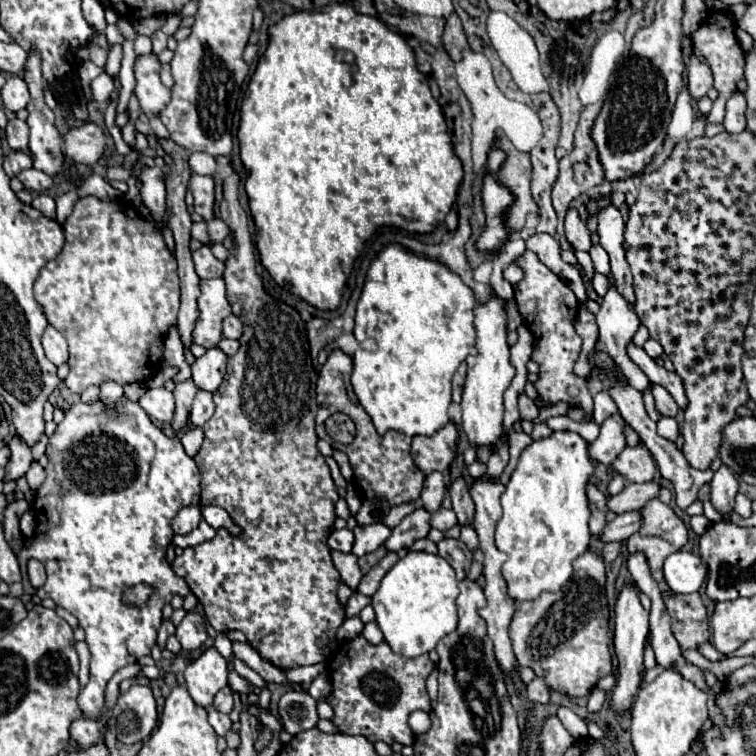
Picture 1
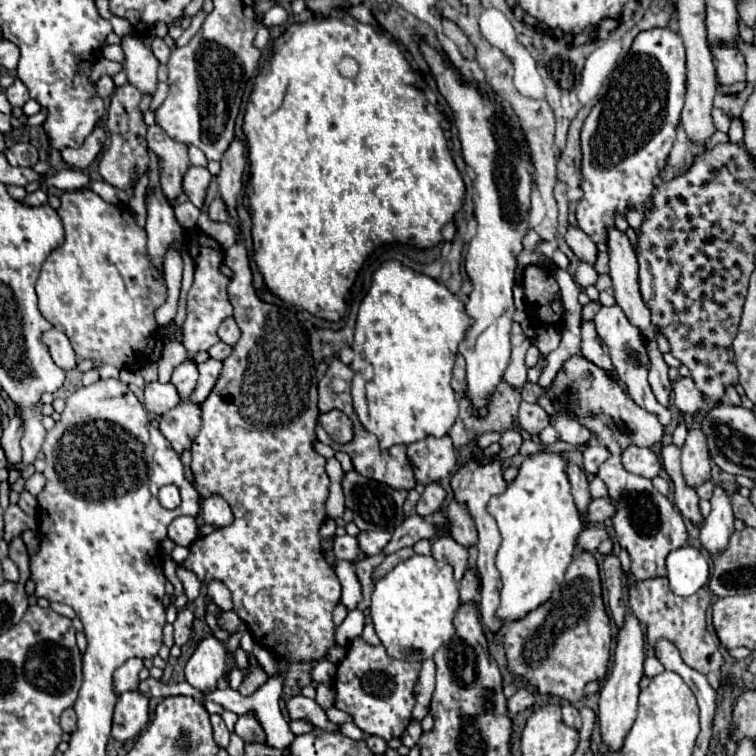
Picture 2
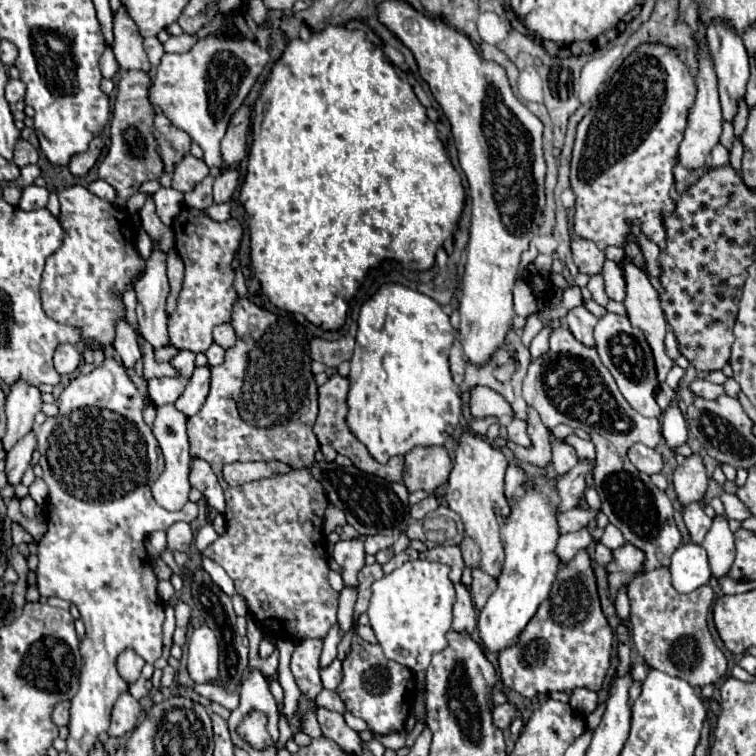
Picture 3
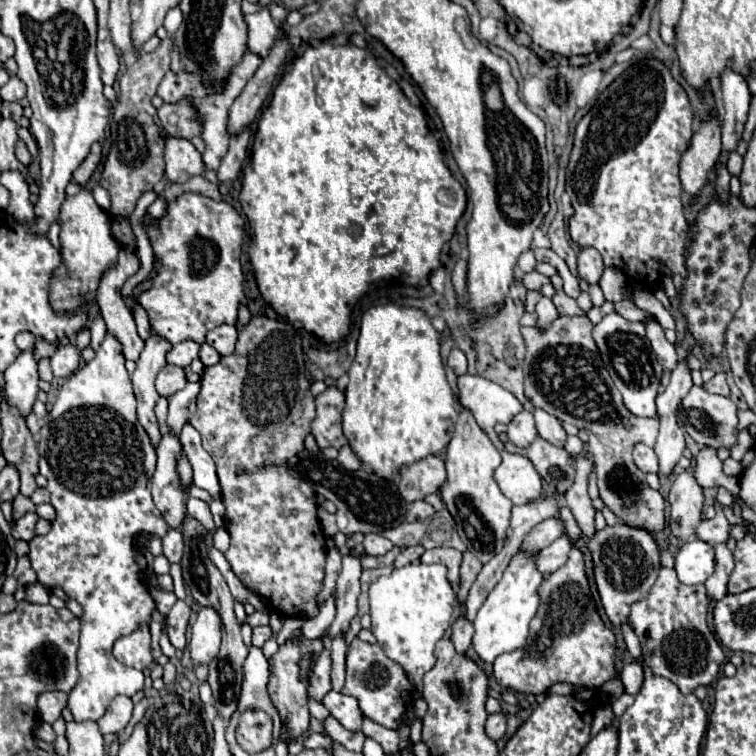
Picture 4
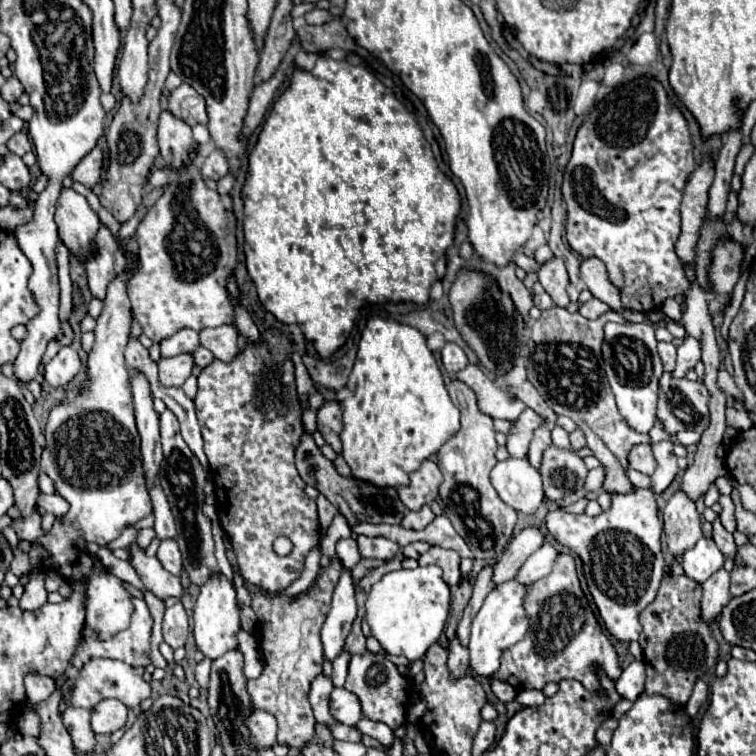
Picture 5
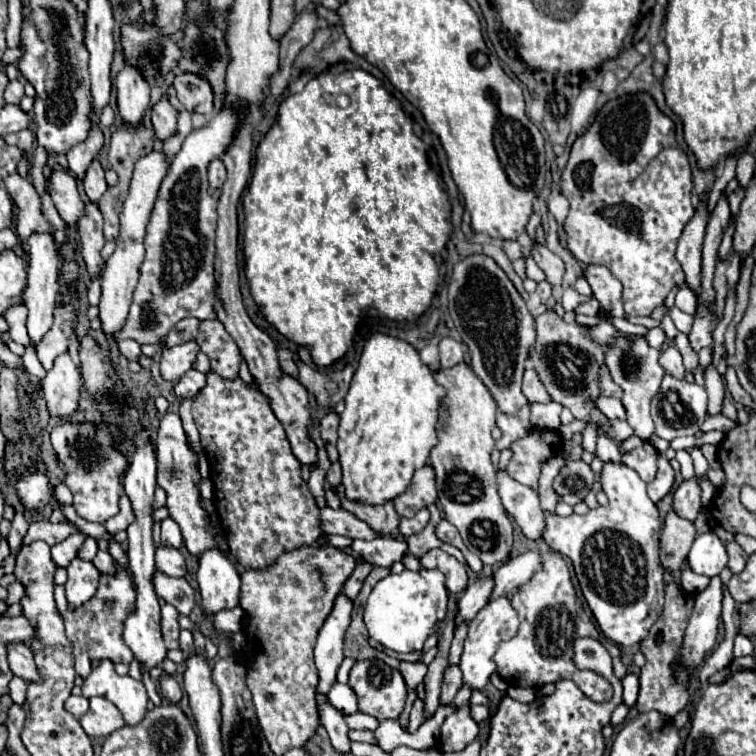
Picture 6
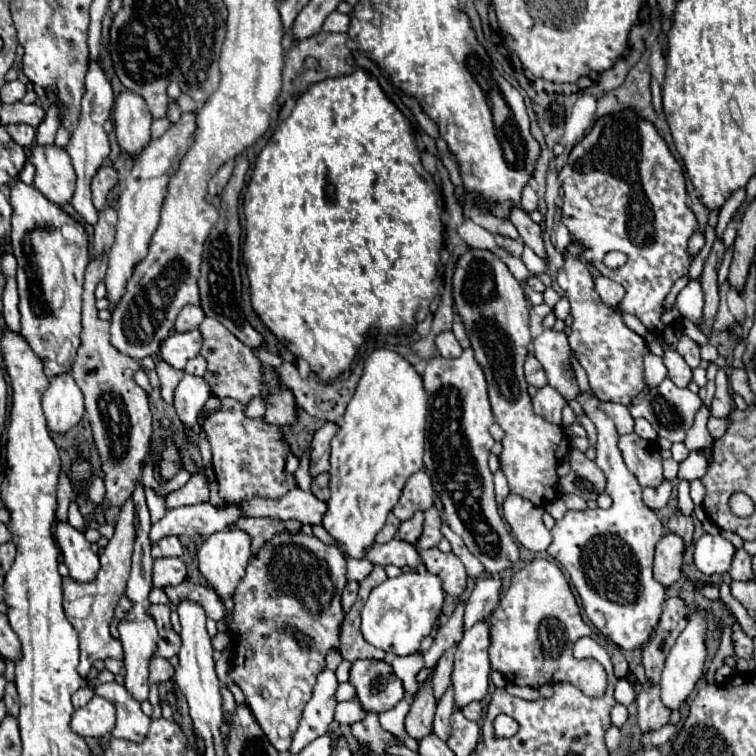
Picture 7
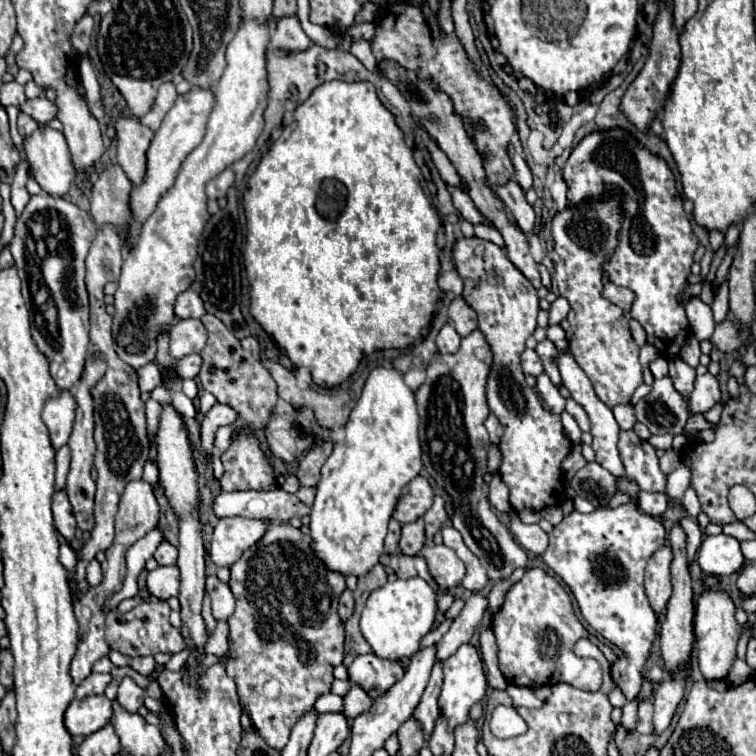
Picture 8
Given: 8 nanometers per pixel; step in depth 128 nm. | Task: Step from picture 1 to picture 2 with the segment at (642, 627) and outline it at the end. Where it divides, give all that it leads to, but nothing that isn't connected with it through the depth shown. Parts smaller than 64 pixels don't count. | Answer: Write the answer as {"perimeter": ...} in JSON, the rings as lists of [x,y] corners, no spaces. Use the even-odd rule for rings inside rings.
{"perimeter":[[[626,612],[624,624],[618,632],[618,646],[614,650],[614,666],[612,666],[608,680],[604,682],[604,686],[600,690],[600,728],[602,728],[602,738],[608,746],[608,750],[622,748],[626,732],[634,724],[636,704],[638,704],[638,694],[640,694],[638,684],[640,684],[640,678],[644,676],[642,674],[644,642],[646,642],[646,638],[644,638],[640,620],[632,612]]]}

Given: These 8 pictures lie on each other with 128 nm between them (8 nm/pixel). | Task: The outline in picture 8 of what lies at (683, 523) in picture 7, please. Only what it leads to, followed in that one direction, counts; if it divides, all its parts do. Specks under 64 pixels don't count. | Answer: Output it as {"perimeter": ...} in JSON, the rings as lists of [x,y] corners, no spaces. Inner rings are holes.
{"perimeter":[[[674,524],[670,530],[670,546],[674,552],[672,560],[672,596],[668,602],[668,614],[662,624],[660,632],[660,644],[662,644],[662,658],[664,664],[670,672],[670,668],[676,668],[680,662],[690,660],[692,656],[692,618],[694,618],[694,594],[692,594],[692,582],[690,582],[690,572],[686,564],[686,532],[682,530],[680,524]]]}

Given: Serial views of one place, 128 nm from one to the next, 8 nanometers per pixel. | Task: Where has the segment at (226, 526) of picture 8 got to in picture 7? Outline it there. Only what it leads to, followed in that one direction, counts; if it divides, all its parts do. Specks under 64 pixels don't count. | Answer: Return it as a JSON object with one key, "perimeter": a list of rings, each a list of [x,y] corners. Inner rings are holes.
{"perimeter":[[[222,530],[222,532],[214,532],[212,536],[208,536],[208,540],[204,540],[204,544],[198,550],[198,562],[200,562],[200,572],[206,580],[206,584],[218,594],[220,600],[228,600],[234,596],[238,582],[244,576],[246,564],[250,560],[250,536],[246,536],[246,532],[242,530]]]}

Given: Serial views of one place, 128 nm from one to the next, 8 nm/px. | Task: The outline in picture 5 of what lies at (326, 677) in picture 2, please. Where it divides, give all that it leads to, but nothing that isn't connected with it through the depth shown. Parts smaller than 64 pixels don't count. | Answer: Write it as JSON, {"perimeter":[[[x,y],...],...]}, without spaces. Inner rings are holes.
{"perimeter":[[[342,650],[336,658],[334,658],[334,670],[332,670],[332,682],[334,686],[344,686],[346,682],[346,674],[348,674],[348,662],[350,662],[350,654],[346,650]]]}

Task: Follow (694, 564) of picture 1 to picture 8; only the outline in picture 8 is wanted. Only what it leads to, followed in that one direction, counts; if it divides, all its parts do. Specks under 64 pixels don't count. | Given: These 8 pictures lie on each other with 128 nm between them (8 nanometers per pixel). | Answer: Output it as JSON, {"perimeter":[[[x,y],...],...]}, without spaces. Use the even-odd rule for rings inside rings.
{"perimeter":[[[706,536],[698,548],[698,564],[706,574],[730,576],[744,564],[740,542],[732,536]]]}

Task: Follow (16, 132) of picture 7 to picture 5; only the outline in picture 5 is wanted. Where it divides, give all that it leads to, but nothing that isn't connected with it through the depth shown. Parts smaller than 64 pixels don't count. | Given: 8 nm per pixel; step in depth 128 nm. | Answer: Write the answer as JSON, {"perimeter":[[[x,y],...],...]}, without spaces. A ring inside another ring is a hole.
{"perimeter":[[[18,132],[18,134],[14,134],[14,136],[8,140],[6,146],[8,146],[10,152],[14,152],[14,154],[18,154],[18,156],[24,156],[26,152],[32,150],[32,144],[30,144],[30,138],[28,138],[26,132]]]}

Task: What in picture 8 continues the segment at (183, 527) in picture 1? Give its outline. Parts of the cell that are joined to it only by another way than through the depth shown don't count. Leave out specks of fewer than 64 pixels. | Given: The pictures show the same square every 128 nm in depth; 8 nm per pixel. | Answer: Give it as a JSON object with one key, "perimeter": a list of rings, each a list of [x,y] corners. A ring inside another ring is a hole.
{"perimeter":[[[158,566],[156,570],[152,570],[148,574],[150,582],[150,594],[154,594],[160,600],[168,600],[172,596],[178,596],[178,588],[180,588],[180,572],[178,566]]]}

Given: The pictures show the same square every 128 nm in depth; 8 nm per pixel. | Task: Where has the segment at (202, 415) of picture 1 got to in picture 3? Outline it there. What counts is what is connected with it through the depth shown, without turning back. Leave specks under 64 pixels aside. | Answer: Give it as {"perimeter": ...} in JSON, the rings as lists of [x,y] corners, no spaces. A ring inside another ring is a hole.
{"perimeter":[[[166,404],[156,410],[156,420],[152,426],[154,436],[160,442],[160,448],[162,448],[164,460],[166,460],[166,468],[164,468],[162,476],[152,484],[152,494],[154,494],[154,500],[170,512],[176,512],[178,508],[182,508],[190,494],[188,472],[190,472],[192,460],[190,460],[190,444],[188,444],[188,434],[186,434],[186,420],[188,418],[180,410],[176,410],[172,404]]]}

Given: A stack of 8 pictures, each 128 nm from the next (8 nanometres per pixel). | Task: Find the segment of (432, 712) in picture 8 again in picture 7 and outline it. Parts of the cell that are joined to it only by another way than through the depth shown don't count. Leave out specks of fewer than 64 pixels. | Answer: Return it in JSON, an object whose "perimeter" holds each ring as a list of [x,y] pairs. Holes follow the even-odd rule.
{"perimeter":[[[456,646],[448,648],[442,658],[438,660],[436,664],[436,670],[434,670],[434,678],[432,678],[432,686],[434,686],[434,696],[436,700],[446,692],[446,688],[450,686],[452,682],[452,668],[454,668],[454,652],[456,652]]]}

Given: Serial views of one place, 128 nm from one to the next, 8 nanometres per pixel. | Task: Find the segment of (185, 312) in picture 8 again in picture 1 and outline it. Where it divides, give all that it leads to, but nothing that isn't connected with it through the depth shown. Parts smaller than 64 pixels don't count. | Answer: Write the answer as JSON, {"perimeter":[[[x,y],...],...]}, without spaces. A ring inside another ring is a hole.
{"perimeter":[[[194,380],[176,384],[176,390],[174,390],[176,414],[174,414],[174,420],[172,420],[172,430],[174,430],[176,434],[180,434],[182,428],[186,426],[186,422],[188,422],[188,414],[190,414],[190,408],[192,408],[192,400],[194,400],[196,390],[198,390],[198,388],[196,388]]]}

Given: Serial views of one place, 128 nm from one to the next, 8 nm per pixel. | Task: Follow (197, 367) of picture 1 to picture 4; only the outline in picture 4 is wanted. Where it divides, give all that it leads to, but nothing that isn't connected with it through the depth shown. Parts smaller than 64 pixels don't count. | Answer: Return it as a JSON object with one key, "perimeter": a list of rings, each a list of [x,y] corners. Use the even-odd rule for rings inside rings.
{"perimeter":[[[188,382],[184,390],[180,390],[168,398],[168,402],[170,402],[168,424],[174,430],[174,434],[180,434],[182,426],[194,416],[198,392],[200,392],[200,382]]]}

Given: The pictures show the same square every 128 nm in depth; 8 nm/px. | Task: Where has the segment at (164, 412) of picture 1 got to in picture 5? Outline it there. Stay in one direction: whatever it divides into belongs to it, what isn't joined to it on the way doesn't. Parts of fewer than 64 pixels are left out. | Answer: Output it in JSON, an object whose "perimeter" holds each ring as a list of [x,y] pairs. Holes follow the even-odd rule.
{"perimeter":[[[178,354],[174,358],[162,358],[158,362],[158,374],[162,386],[182,386],[192,374],[194,358],[192,354]]]}

